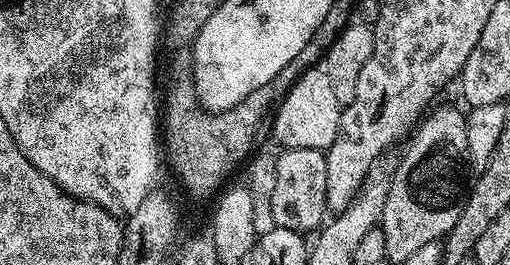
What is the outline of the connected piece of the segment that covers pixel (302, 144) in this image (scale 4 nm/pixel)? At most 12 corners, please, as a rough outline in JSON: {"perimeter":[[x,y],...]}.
{"perimeter":[[323,68],[303,71],[274,110],[275,145],[327,152],[342,108]]}

